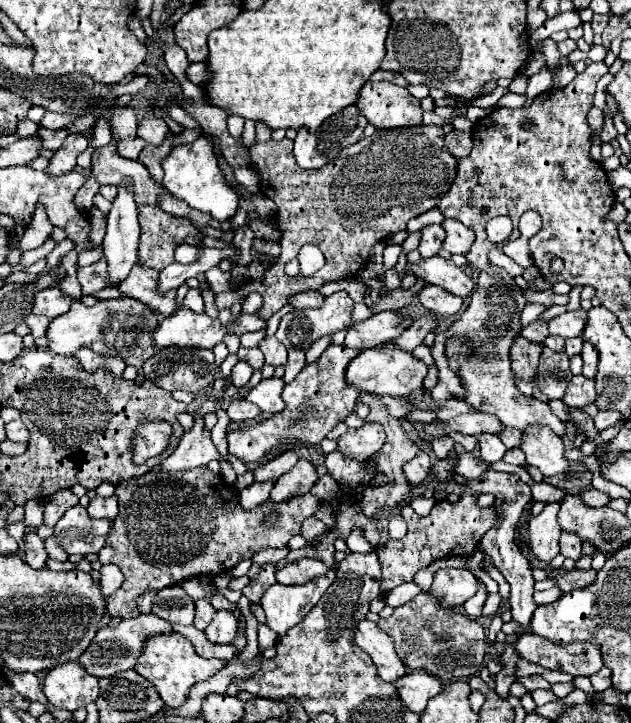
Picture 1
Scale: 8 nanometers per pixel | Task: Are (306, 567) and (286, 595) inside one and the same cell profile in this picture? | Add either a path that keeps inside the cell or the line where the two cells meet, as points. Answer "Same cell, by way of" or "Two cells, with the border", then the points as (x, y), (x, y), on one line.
Two cells, with the border (277, 583), (284, 585), (303, 585), (306, 584), (309, 580), (316, 578), (317, 576), (322, 576), (323, 574), (326, 574), (328, 569)

